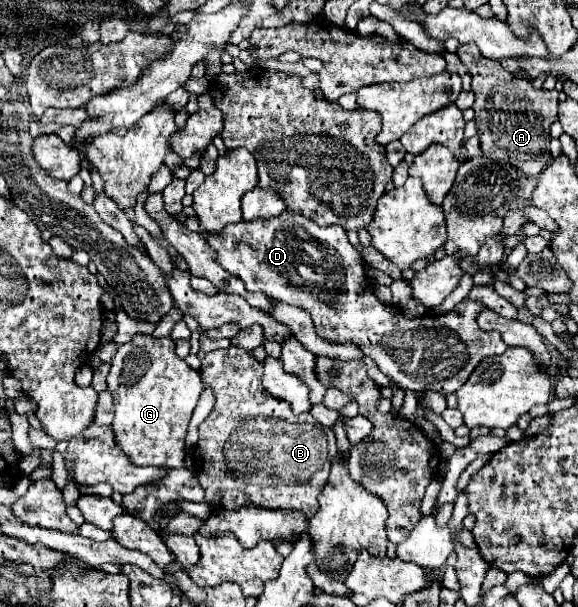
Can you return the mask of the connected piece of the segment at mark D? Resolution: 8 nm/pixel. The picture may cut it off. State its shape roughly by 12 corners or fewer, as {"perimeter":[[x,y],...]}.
{"perimeter":[[301,214],[205,236],[249,292],[303,308],[403,390],[457,392],[507,350],[481,302],[379,302],[345,228]]}

